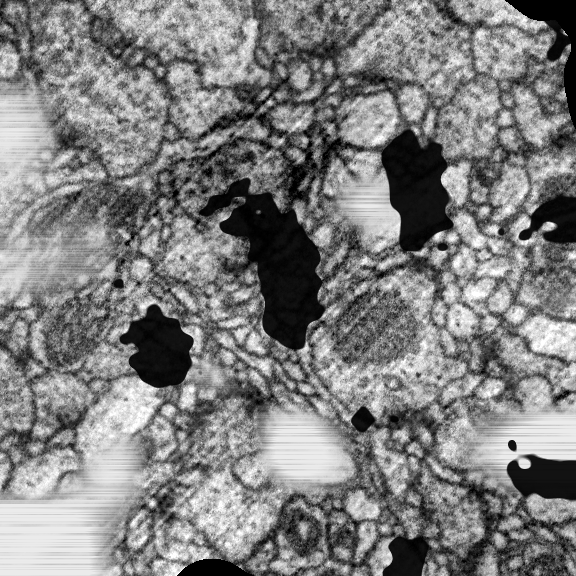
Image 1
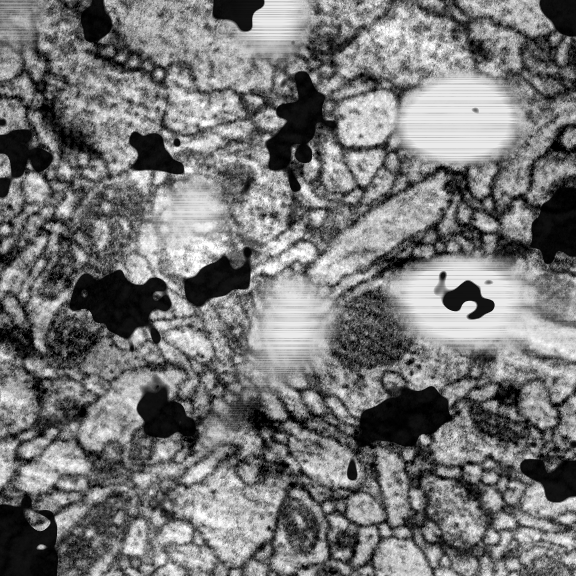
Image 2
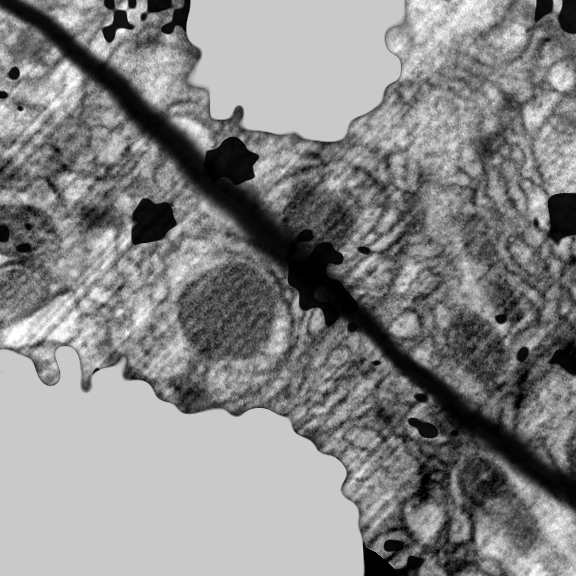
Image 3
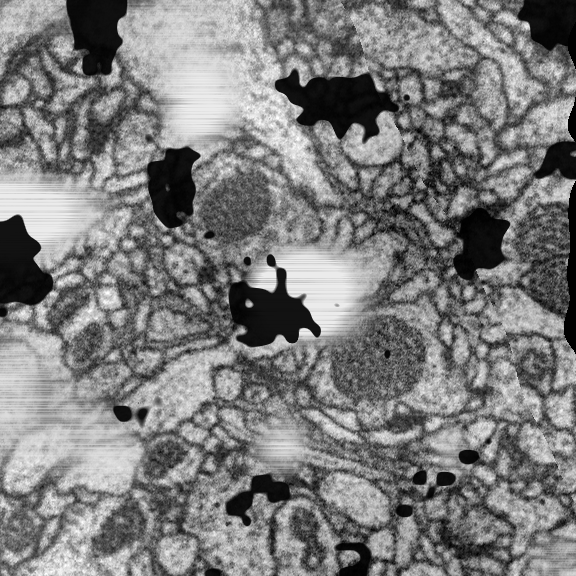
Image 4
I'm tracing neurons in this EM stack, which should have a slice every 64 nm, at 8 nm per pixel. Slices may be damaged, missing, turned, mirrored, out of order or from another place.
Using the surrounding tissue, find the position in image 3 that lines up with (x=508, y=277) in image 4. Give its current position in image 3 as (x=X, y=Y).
(x=69, y=283)

